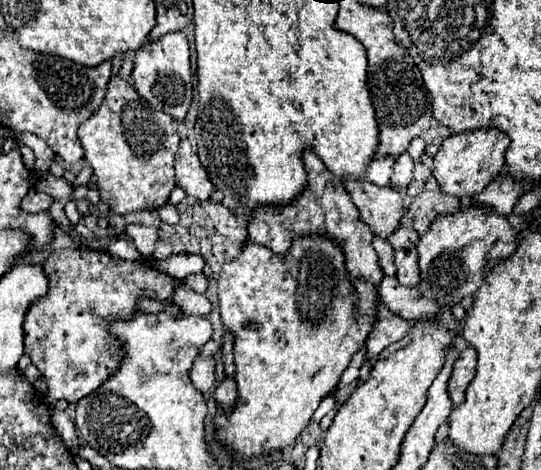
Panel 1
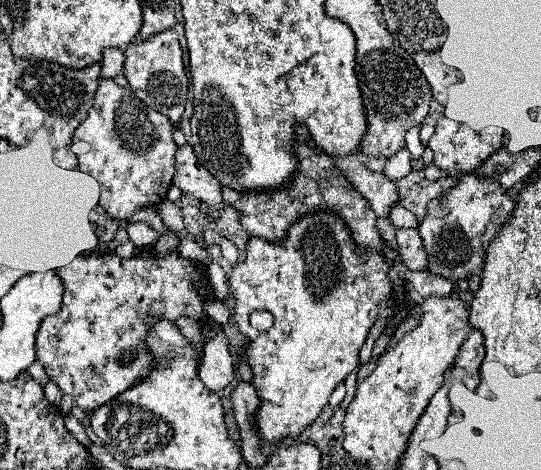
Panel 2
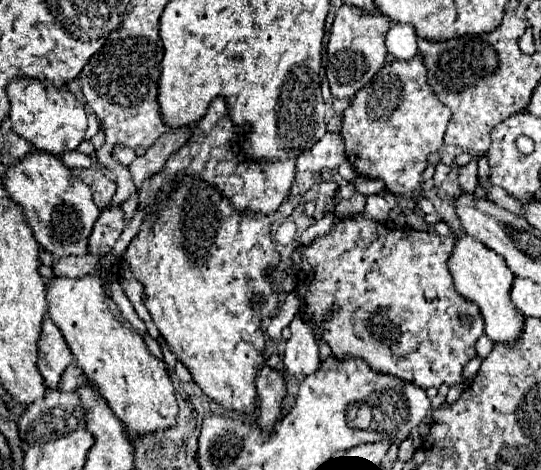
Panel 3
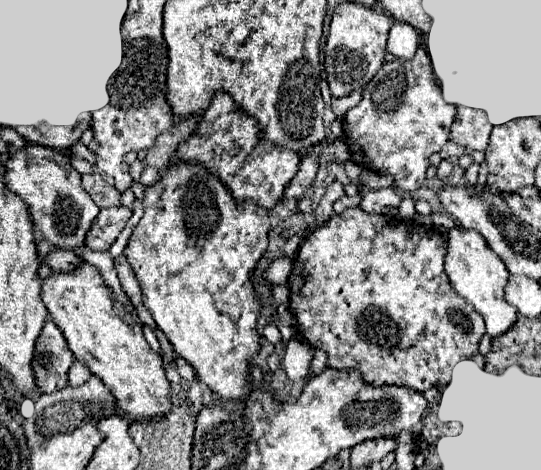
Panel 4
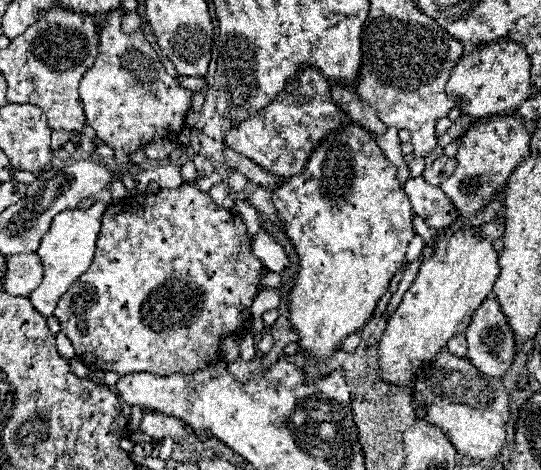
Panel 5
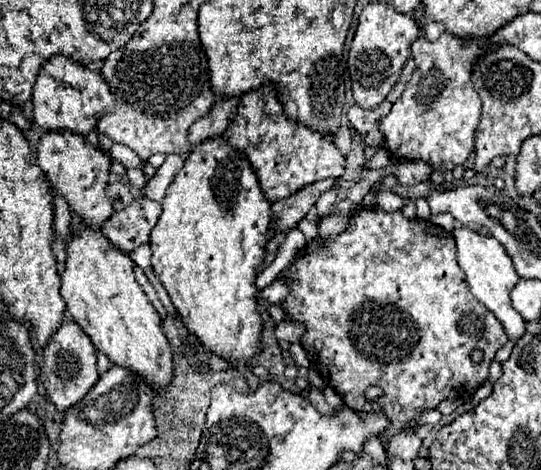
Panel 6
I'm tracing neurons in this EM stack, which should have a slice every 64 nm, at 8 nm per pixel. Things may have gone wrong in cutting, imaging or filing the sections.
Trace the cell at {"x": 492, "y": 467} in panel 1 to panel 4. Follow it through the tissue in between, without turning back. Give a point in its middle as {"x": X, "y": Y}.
{"x": 60, "y": 430}

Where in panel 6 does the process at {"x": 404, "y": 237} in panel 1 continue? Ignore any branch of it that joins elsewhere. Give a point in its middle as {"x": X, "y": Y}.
{"x": 159, "y": 81}

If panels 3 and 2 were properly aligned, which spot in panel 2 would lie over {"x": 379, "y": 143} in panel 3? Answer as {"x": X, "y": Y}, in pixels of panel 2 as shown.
{"x": 136, "y": 164}

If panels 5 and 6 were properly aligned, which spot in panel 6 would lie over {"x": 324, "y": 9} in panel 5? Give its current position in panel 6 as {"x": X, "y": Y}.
{"x": 239, "y": 34}

